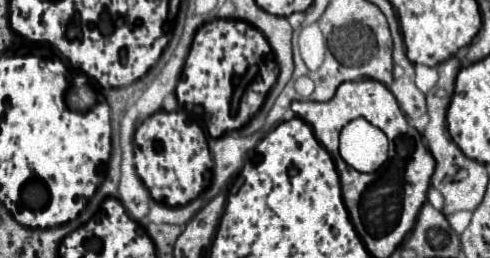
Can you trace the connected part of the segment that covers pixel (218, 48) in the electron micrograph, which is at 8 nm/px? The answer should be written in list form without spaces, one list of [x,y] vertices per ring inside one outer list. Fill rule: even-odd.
[[[219,18],[197,30],[175,94],[179,108],[187,110],[187,116],[203,126],[211,138],[219,138],[239,130],[257,114],[277,74],[279,68],[271,46],[267,46],[259,30],[247,26],[247,22]]]

